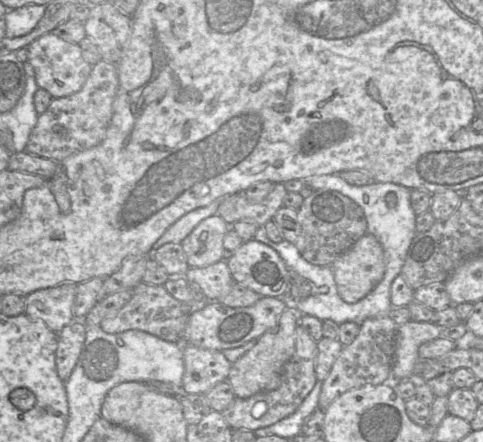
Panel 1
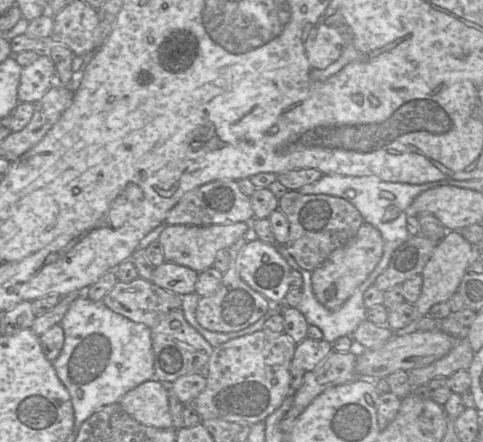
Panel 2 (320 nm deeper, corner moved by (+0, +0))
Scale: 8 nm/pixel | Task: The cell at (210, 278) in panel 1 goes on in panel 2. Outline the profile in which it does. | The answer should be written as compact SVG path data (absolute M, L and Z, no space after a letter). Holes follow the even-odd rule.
M164 262L153 270L151 282L180 296L195 293L198 273L189 267Z

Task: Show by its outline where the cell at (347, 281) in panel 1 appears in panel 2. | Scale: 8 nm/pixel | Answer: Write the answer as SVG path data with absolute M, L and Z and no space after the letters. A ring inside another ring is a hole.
M364 221L349 242L335 249L319 267L312 271L312 288L318 302L328 310L337 310L372 273L382 255L383 239L380 231Z

